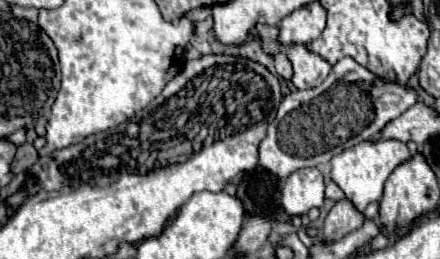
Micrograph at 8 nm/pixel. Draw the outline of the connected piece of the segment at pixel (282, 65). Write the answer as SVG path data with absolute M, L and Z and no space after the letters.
M277 55L277 59L275 59L275 69L277 69L277 73L279 73L285 81L289 81L291 75L293 75L291 63L289 63L289 59L285 59L285 55Z

